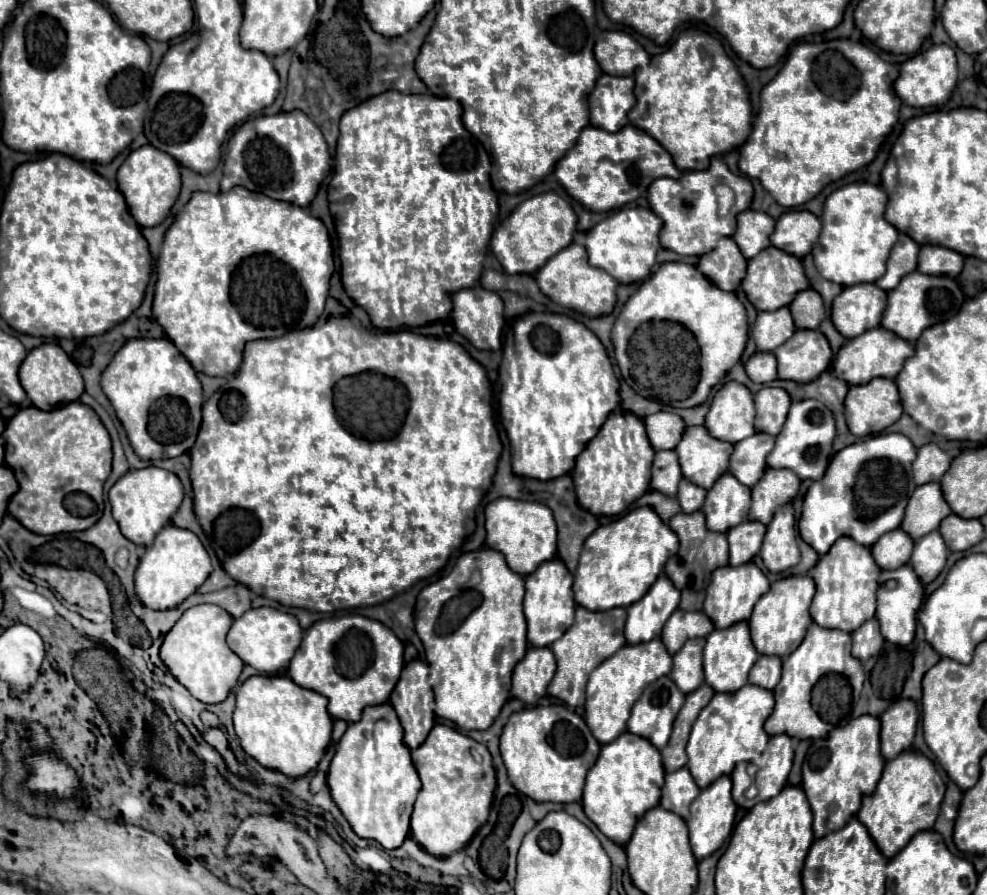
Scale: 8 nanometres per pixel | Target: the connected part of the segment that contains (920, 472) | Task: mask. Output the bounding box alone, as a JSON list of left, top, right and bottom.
[913,442,951,484]

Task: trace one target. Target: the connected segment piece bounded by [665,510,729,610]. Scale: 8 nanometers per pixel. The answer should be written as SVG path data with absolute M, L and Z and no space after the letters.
M693 512L693 514L675 514L669 522L669 528L677 534L679 538L679 552L671 556L665 564L665 574L671 576L671 582L679 588L681 592L681 610L701 610L703 606L703 592L707 588L707 580L711 578L711 572L719 568L719 564L729 564L729 546L727 546L727 536L721 532L711 532L705 526L705 516L703 512Z

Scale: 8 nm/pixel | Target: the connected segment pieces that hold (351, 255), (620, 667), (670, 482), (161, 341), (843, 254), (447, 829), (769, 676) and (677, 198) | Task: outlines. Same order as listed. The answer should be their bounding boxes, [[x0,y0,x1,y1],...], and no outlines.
[[329,90,497,330],[585,638,671,744],[651,450,681,496],[101,338,201,458],[811,182,899,286],[411,724,495,856],[749,656,781,690],[649,158,753,256]]

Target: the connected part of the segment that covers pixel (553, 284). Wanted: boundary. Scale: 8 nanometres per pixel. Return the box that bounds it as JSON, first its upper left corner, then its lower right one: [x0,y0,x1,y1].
[535,242,617,316]

